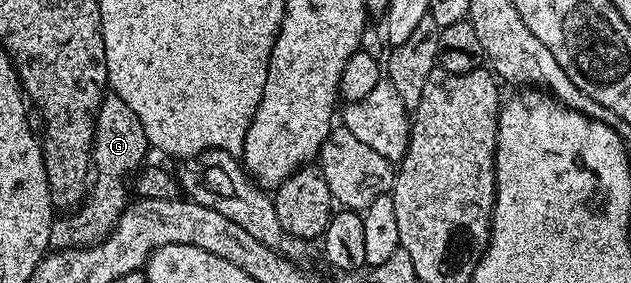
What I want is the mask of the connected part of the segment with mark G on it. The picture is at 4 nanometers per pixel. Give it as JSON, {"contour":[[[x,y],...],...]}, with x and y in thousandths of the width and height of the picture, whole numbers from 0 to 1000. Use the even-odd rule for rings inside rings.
{"contour":[[[177,329],[168,332],[166,353],[157,371],[151,428],[144,657],[127,728],[105,756],[109,760],[105,774],[86,770],[78,841],[79,876],[144,873],[165,852],[185,784],[185,763],[206,714],[208,661],[201,636],[223,604],[231,572],[230,544],[238,544],[238,534],[233,470],[227,470],[227,442],[220,442],[220,413],[208,399],[201,357]]]}

